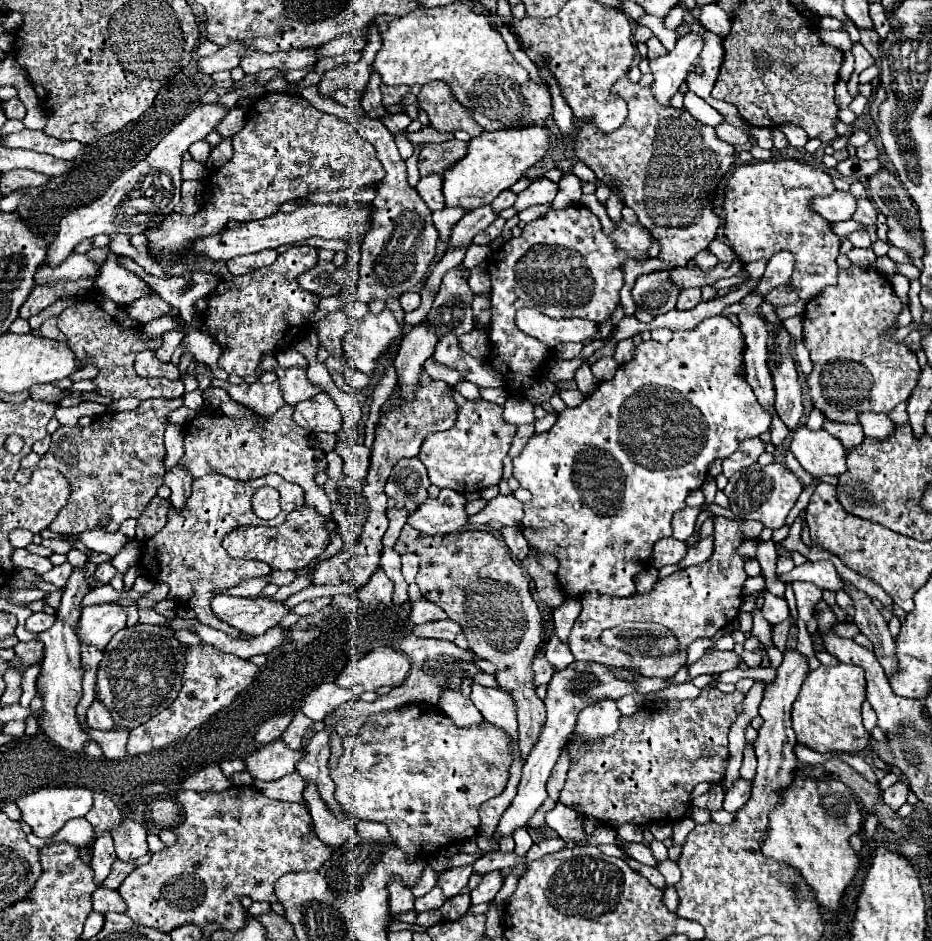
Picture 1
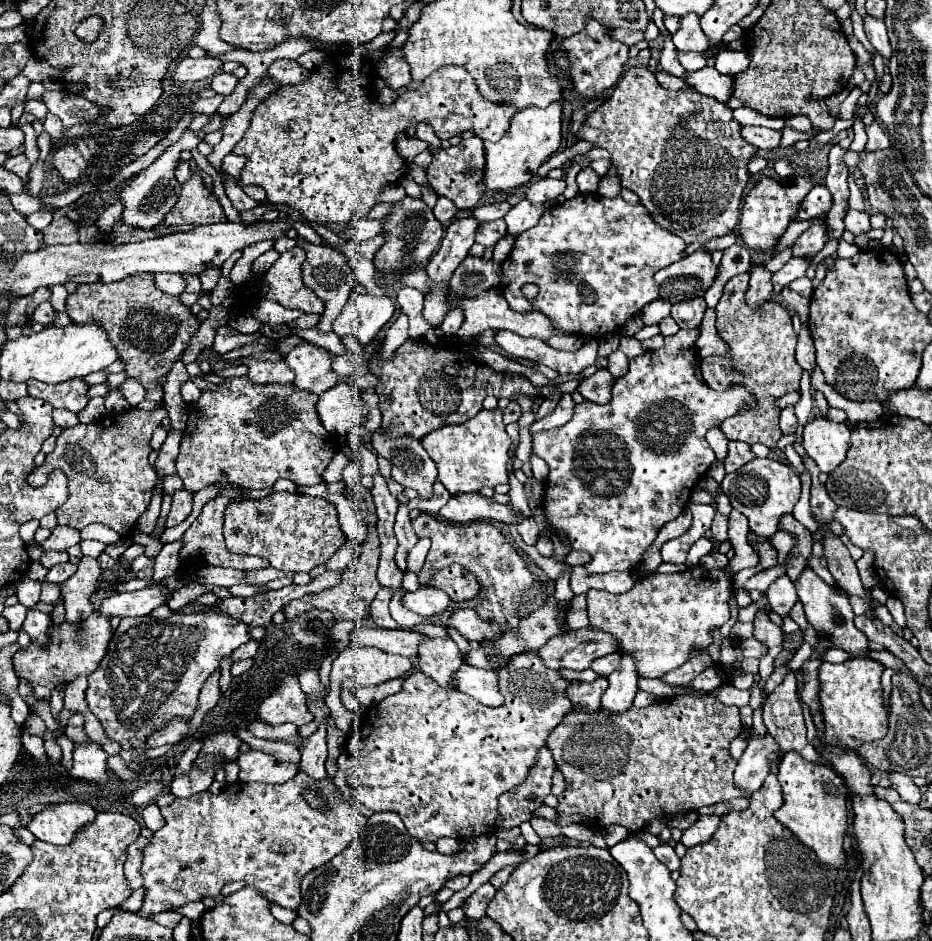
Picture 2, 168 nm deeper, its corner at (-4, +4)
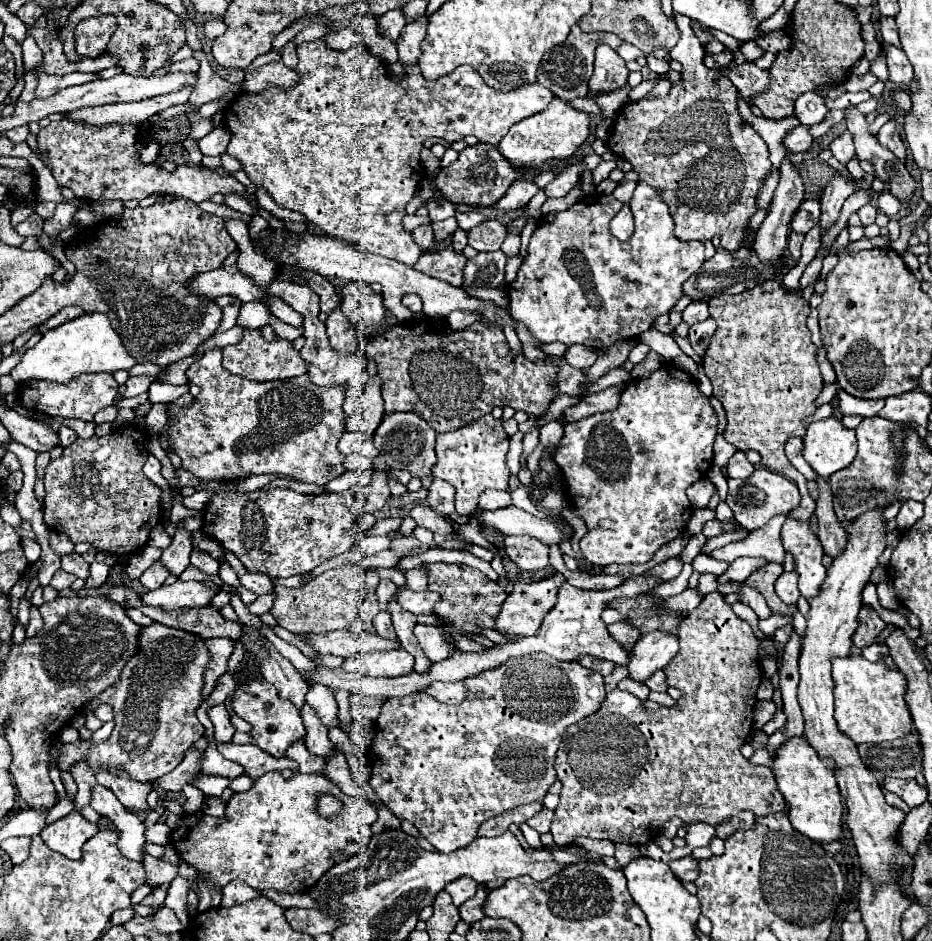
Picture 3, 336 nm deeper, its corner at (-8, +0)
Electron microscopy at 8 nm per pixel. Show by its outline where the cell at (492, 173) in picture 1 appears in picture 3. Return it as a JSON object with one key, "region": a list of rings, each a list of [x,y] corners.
{"region":[[[555,98],[547,110],[513,124],[497,148],[509,160],[509,164],[513,164],[513,168],[523,170],[523,176],[531,178],[547,160],[569,158],[585,142],[589,134],[589,120],[591,116],[587,112],[575,110],[567,102]]]}

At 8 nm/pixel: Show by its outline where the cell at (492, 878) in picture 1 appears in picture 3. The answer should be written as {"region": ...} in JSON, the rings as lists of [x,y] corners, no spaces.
{"region":[[[479,888],[473,898],[469,898],[467,902],[463,902],[463,904],[459,906],[461,918],[463,918],[467,924],[473,924],[473,922],[481,920],[481,918],[485,916],[485,912],[483,912],[485,900],[487,900],[487,890],[485,890],[485,888]]]}

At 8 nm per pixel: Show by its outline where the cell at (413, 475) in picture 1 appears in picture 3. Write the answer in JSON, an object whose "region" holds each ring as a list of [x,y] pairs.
{"region":[[[395,412],[383,418],[375,432],[375,448],[383,456],[383,460],[393,470],[407,470],[411,476],[423,480],[425,476],[433,476],[431,470],[437,464],[435,458],[435,432],[433,428],[411,412]]]}

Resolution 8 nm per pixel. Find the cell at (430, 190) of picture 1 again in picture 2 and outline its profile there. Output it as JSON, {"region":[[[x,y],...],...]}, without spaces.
{"region":[[[439,198],[439,200],[437,200],[437,206],[433,208],[433,212],[435,212],[435,216],[437,216],[439,222],[447,224],[447,222],[451,222],[451,220],[455,218],[457,206],[453,206],[453,202],[447,200],[447,198]]]}

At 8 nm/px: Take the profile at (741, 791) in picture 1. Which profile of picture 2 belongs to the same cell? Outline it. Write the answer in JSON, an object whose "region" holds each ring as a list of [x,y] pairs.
{"region":[[[763,736],[763,738],[753,738],[749,740],[747,750],[743,752],[743,756],[737,762],[735,768],[735,784],[737,788],[745,790],[745,792],[757,792],[767,774],[771,772],[769,764],[781,756],[781,746],[773,736]]]}

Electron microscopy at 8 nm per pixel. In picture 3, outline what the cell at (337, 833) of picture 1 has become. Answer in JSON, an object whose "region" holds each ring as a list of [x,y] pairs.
{"region":[[[305,704],[305,708],[301,710],[303,714],[303,724],[307,728],[307,736],[305,736],[305,746],[311,754],[325,758],[331,750],[335,750],[335,744],[327,738],[327,728],[319,722],[317,714],[313,712],[313,708],[309,704]]]}

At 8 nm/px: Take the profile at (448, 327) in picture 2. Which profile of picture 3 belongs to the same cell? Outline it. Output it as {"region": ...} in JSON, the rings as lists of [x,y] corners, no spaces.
{"region":[[[457,310],[457,312],[451,312],[447,316],[447,326],[449,326],[449,330],[457,332],[457,330],[465,330],[475,320],[477,320],[477,314],[475,312],[461,312],[461,310]]]}

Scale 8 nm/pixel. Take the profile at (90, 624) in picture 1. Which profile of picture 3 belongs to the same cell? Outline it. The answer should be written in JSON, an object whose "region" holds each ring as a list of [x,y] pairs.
{"region":[[[175,582],[171,586],[163,584],[155,590],[149,590],[141,596],[141,602],[147,606],[157,606],[163,610],[177,610],[177,608],[199,608],[209,606],[215,592],[209,590],[201,582]]]}

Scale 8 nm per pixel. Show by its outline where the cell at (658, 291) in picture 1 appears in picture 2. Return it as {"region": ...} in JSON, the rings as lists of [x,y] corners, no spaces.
{"region":[[[701,248],[679,260],[677,264],[659,270],[655,280],[661,288],[661,298],[675,304],[681,300],[703,296],[717,278],[717,274],[719,268],[713,264],[711,254]]]}

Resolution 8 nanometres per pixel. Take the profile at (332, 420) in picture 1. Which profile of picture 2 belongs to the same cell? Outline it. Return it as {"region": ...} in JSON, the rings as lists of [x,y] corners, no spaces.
{"region":[[[339,382],[337,386],[319,396],[317,412],[321,416],[323,426],[331,434],[345,436],[353,426],[365,422],[365,408],[361,402],[361,394],[363,394],[361,388],[347,382]]]}

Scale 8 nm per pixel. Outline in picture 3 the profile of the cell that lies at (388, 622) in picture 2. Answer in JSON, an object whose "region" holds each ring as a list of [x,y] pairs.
{"region":[[[381,610],[381,612],[373,618],[373,626],[375,626],[375,632],[377,632],[379,636],[383,636],[383,638],[395,638],[395,630],[393,630],[389,612]]]}

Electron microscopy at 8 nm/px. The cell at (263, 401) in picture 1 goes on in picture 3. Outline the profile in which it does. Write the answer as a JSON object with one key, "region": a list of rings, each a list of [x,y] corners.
{"region":[[[245,330],[243,340],[239,344],[223,348],[223,368],[235,376],[243,376],[243,378],[255,380],[255,382],[285,380],[285,378],[295,378],[295,376],[301,376],[307,372],[305,362],[301,360],[299,352],[293,350],[289,340],[279,338],[275,342],[267,342],[267,340],[263,340],[259,330]]]}

